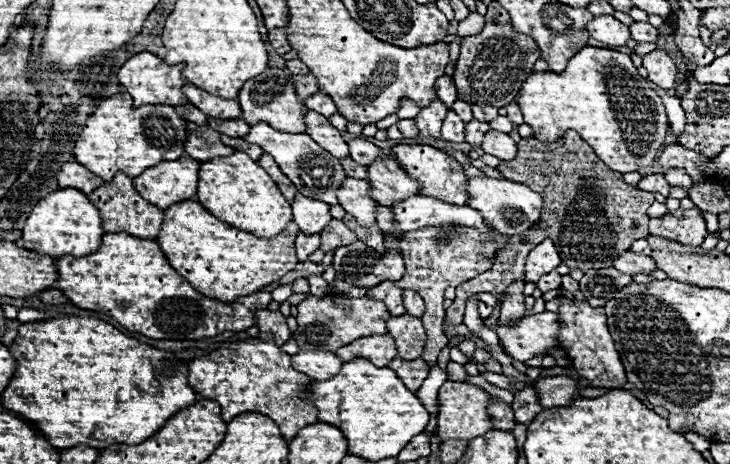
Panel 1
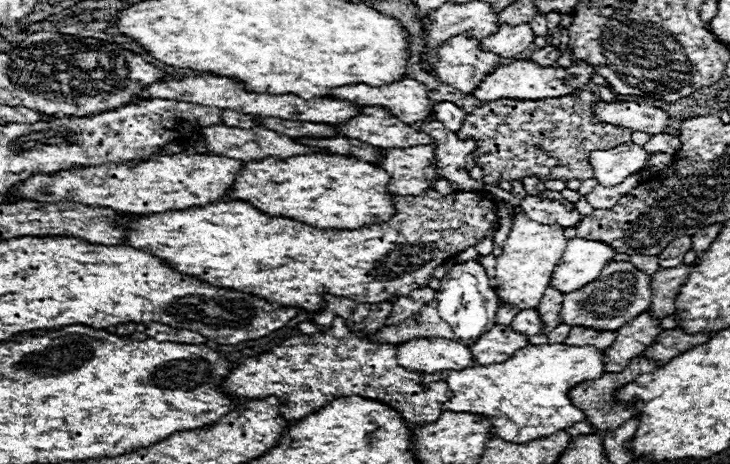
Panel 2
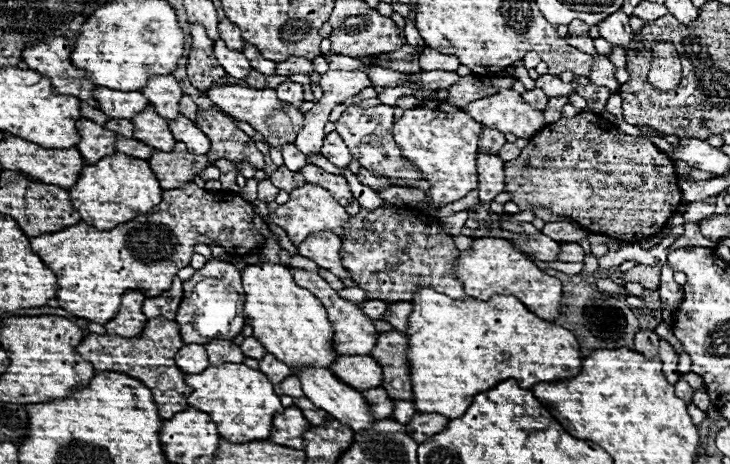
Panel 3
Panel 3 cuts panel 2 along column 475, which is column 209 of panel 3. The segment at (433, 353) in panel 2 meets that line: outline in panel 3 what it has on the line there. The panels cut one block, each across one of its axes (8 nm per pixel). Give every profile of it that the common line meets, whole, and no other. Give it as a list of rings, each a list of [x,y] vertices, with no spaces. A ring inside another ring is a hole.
[[[184,346],[178,350],[174,360],[184,374],[200,374],[210,366],[204,346]]]

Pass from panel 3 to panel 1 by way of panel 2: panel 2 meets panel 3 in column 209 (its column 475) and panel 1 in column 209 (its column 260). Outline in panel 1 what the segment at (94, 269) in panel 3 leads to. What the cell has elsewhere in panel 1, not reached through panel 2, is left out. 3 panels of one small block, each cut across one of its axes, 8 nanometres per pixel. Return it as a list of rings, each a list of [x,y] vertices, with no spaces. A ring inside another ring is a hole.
[[[186,200],[164,210],[162,228],[154,240],[162,248],[172,268],[200,294],[220,302],[234,302],[240,296],[250,296],[260,288],[280,280],[284,274],[296,268],[296,234],[298,226],[290,220],[290,224],[278,236],[258,238],[220,222],[198,202]]]

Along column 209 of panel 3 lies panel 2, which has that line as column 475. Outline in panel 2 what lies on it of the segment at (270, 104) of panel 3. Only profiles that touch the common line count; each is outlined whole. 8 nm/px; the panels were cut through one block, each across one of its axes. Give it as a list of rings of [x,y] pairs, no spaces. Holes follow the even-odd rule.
[[[516,60],[508,66],[500,66],[494,70],[494,74],[486,76],[486,82],[478,86],[472,94],[482,100],[500,100],[500,98],[514,98],[514,100],[542,100],[542,98],[558,98],[568,96],[578,90],[582,90],[586,84],[590,84],[590,78],[594,78],[598,72],[592,66],[586,66],[584,62],[574,62],[568,68],[562,66],[538,66],[532,60]]]

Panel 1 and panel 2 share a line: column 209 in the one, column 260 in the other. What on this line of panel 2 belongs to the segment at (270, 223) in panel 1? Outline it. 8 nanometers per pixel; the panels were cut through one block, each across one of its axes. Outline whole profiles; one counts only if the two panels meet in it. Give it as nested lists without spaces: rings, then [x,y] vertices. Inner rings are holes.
[[[306,154],[306,156],[292,156],[286,160],[264,158],[264,160],[244,164],[228,198],[250,202],[268,216],[294,218],[314,228],[360,228],[364,224],[388,222],[390,216],[396,214],[394,194],[390,194],[386,188],[390,178],[392,176],[386,174],[386,170],[382,170],[372,162],[362,162],[358,158],[342,158],[338,154],[334,156]]]

